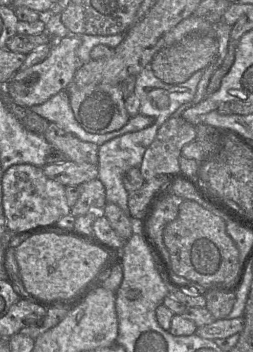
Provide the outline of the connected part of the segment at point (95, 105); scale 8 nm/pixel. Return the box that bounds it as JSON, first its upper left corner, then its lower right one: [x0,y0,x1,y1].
[66,81,130,134]

